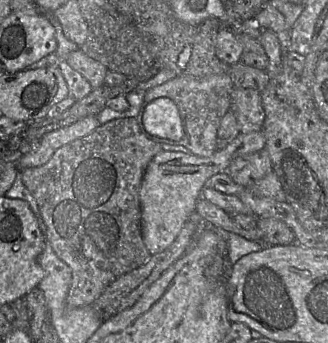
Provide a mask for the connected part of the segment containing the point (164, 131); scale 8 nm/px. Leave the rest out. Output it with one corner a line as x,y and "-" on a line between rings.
154,97
143,102
136,119
145,134
171,141
180,140
183,136
178,109
168,98

